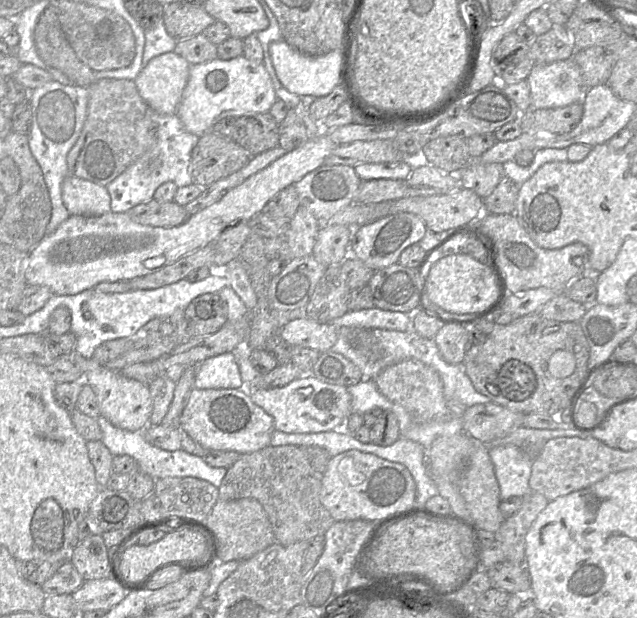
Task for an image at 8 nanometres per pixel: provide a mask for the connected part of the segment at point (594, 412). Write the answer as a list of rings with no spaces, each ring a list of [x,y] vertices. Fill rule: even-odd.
[[[593,385],[584,391],[579,391],[574,399],[575,427],[591,428],[598,425],[620,400],[601,395]]]

